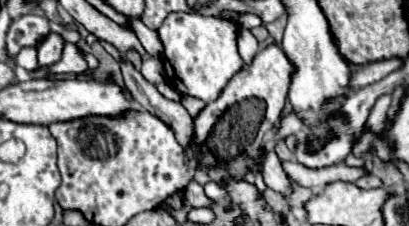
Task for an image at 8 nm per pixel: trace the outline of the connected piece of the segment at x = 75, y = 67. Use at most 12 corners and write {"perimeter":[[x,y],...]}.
{"perimeter":[[64,43],[64,53],[50,67],[56,75],[82,73],[86,61],[74,43]]}

